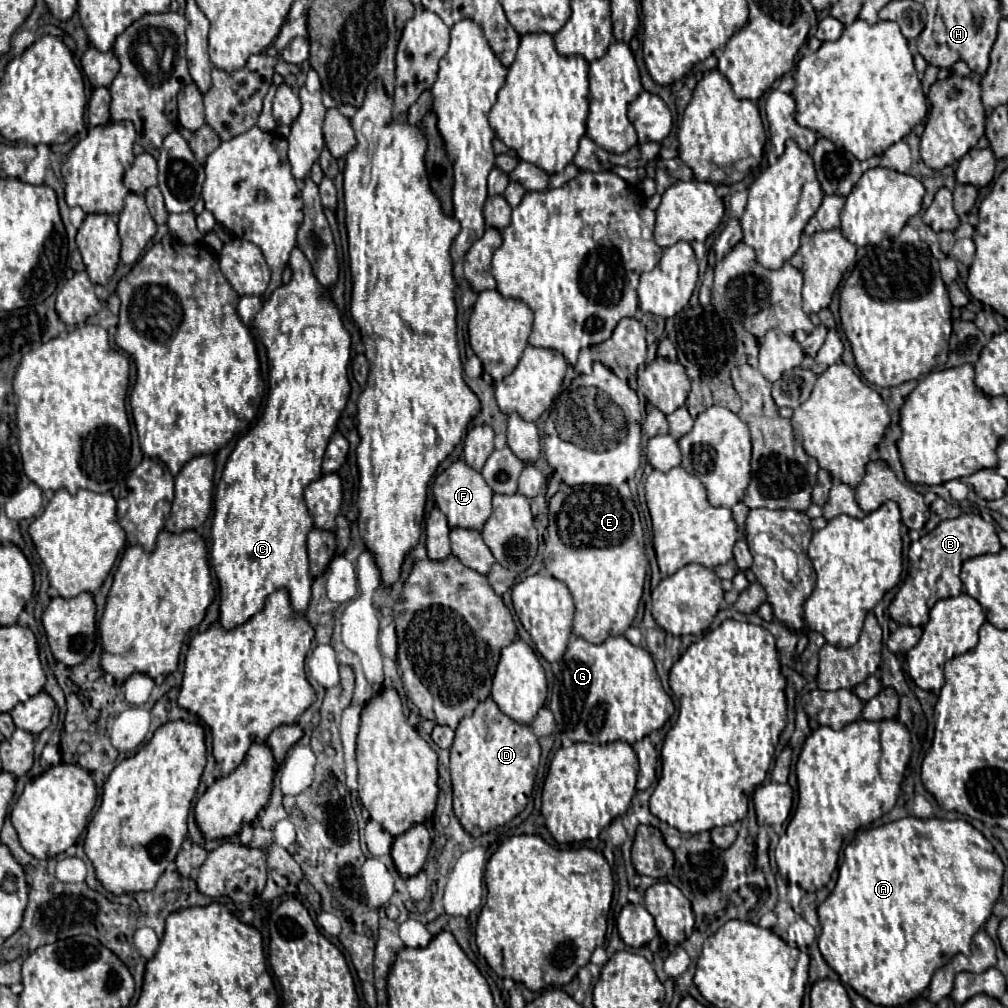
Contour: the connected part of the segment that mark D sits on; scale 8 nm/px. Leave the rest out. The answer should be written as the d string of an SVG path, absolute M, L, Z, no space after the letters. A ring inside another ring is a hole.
M488 697L486 701L478 703L472 715L464 717L462 723L456 727L456 737L450 747L450 775L452 775L452 789L454 789L454 813L460 825L472 835L484 835L490 829L496 829L516 817L528 803L534 787L534 777L538 771L540 761L540 743L532 731L532 725L522 725L504 715L498 705Z

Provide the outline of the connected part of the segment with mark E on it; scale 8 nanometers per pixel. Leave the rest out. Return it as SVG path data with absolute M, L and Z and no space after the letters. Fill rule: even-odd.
M560 485L560 491L550 499L550 525L544 541L544 565L548 573L568 585L576 603L574 633L590 643L604 643L610 635L624 635L636 617L648 569L644 531L632 499L620 497L618 491L608 485Z

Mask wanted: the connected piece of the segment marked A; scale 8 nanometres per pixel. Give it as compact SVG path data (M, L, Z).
M904 817L898 821L886 823L882 827L876 827L876 829L860 829L854 835L854 839L846 845L844 863L840 865L838 873L840 875L838 875L836 887L832 889L828 899L817 909L818 919L822 925L822 933L817 939L820 953L826 959L826 963L840 975L842 983L848 983L856 993L860 993L862 997L866 997L868 1001L872 1001L876 1005L898 1007L898 1005L904 1005L904 1003L916 999L930 985L934 971L942 965L946 965L950 961L950 957L954 957L956 953L964 953L964 951L966 951L966 955L970 955L972 935L988 921L988 917L992 915L992 907L994 907L996 899L1000 897L1004 863L1000 861L992 843L978 829L974 829L968 821L962 821L962 819L948 821L948 819L936 819L936 817L930 817L930 819Z

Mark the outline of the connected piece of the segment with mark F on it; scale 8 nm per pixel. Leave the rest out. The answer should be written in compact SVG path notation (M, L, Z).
M458 459L448 465L440 475L436 475L432 493L436 499L436 505L446 515L450 527L464 527L464 529L476 529L480 531L490 517L492 511L492 491L482 479L478 471L474 471L464 459Z

